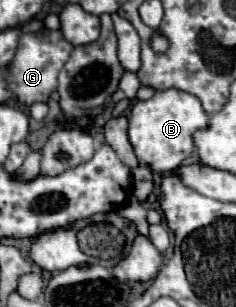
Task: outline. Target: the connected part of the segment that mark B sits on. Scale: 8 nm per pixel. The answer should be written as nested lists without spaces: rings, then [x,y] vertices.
[[[169,88],[155,92],[149,100],[135,102],[129,116],[129,140],[141,162],[149,164],[153,172],[173,172],[185,158],[195,152],[193,134],[207,128],[209,114],[203,110],[201,100],[189,92]]]

